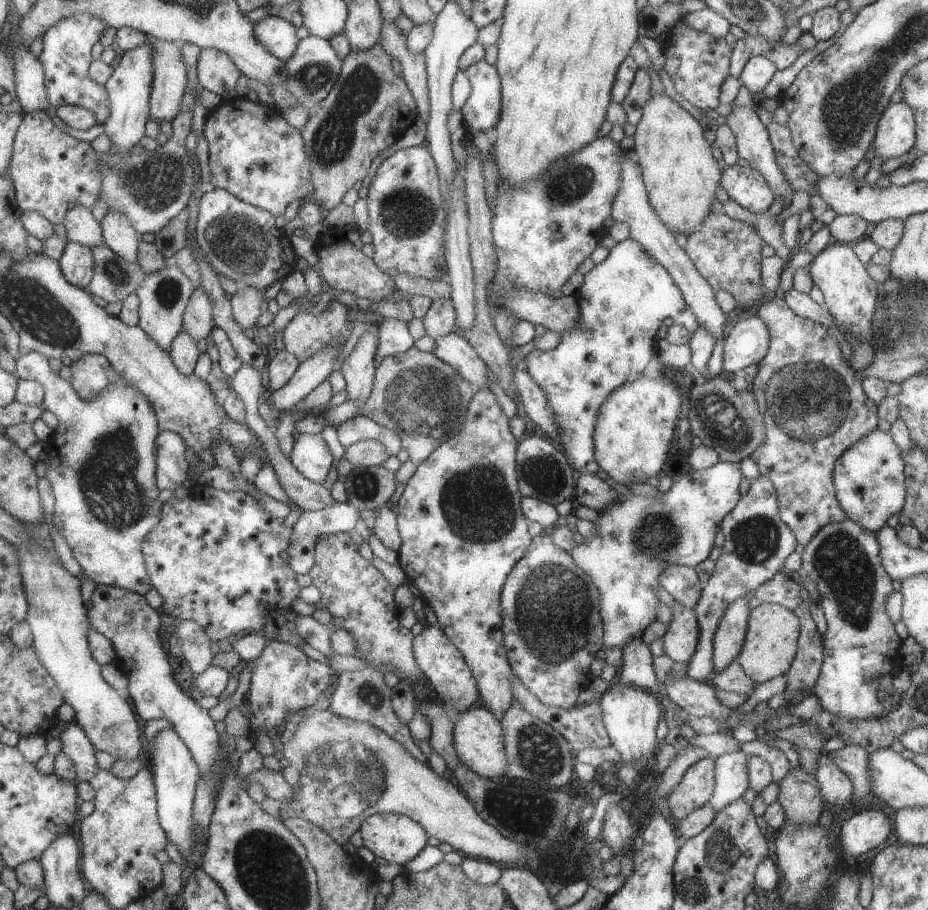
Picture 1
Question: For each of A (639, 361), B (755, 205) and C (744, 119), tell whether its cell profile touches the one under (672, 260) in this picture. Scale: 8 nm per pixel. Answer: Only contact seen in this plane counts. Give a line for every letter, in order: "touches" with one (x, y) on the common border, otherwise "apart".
A: touches (668, 275)
B: apart
C: apart

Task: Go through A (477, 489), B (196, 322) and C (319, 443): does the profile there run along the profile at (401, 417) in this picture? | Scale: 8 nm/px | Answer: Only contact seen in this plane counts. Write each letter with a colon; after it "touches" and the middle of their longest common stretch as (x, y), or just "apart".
A: touches (453, 433)
B: apart
C: apart

